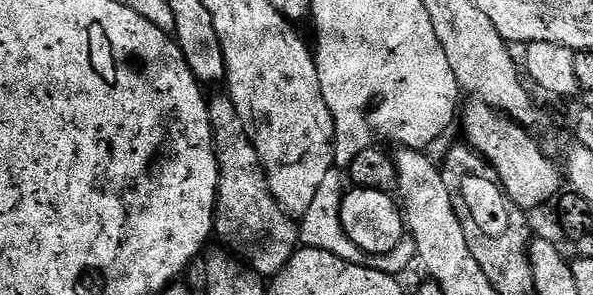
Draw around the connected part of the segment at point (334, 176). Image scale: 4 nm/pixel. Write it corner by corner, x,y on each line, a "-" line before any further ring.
337,168
330,169
328,175
324,175
324,183
320,183
320,187
316,191
316,196
312,198
312,203
308,207
308,211
300,219
300,241
305,248
319,249
320,251
328,251
332,255
342,257
348,263
356,263
357,265
366,265
370,269
379,269
382,273
391,275
402,275
402,272
418,261
418,248
413,239
406,235
403,236
402,242
399,243
392,251
388,251
384,255
370,255
364,251
360,251
356,247
356,243
352,243
346,237
346,232
342,226
340,219
340,211
342,210
342,199
344,189
341,189
342,177

